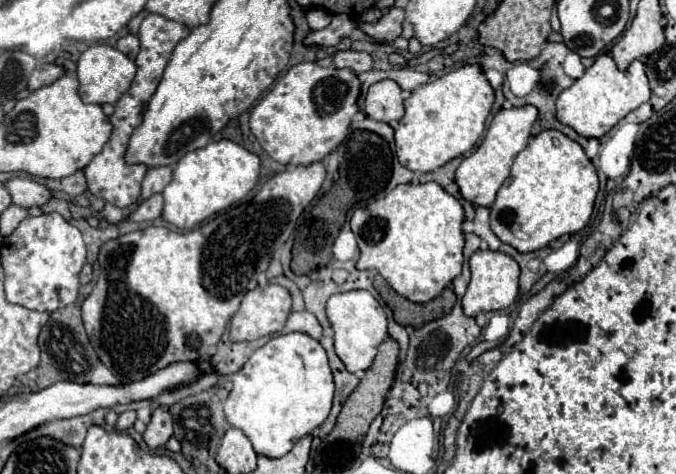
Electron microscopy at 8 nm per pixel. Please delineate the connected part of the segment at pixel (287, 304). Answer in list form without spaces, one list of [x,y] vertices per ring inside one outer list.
[[[278,284],[258,286],[248,292],[230,322],[230,340],[256,340],[284,328],[292,312],[290,292]]]

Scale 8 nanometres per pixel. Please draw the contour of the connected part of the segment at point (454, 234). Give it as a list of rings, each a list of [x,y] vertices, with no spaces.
[[[400,184],[382,200],[358,208],[350,220],[360,246],[356,268],[376,270],[404,298],[428,302],[462,272],[464,208],[440,184]]]

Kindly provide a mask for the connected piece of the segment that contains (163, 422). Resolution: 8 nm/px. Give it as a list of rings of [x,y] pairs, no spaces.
[[[156,408],[152,420],[146,426],[144,442],[148,444],[148,448],[160,448],[166,446],[170,436],[172,436],[172,416],[166,408]]]

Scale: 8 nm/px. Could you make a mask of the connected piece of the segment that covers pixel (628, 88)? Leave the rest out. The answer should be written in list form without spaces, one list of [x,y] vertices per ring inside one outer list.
[[[600,54],[596,62],[578,78],[570,88],[558,96],[558,120],[574,128],[580,136],[600,138],[626,114],[636,110],[640,104],[650,100],[650,86],[646,78],[646,66],[640,60],[634,60],[628,70],[618,70],[610,54]]]

